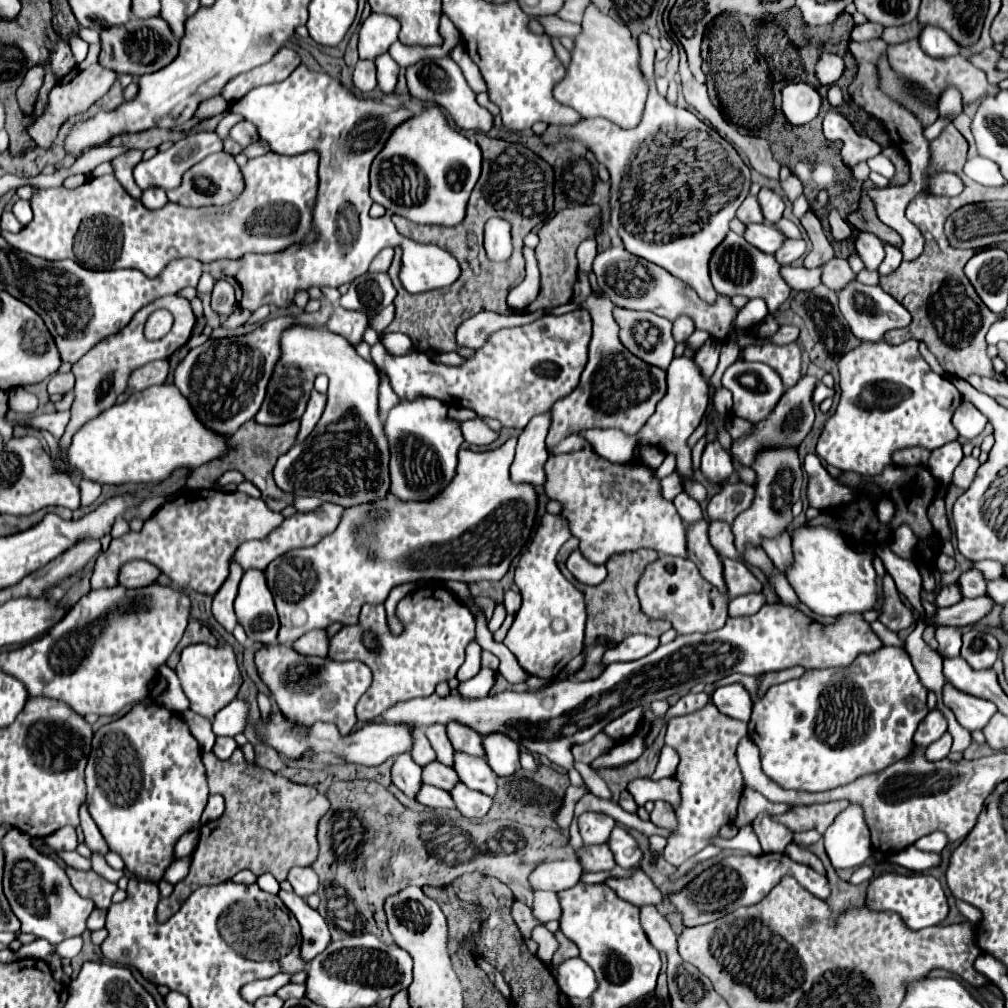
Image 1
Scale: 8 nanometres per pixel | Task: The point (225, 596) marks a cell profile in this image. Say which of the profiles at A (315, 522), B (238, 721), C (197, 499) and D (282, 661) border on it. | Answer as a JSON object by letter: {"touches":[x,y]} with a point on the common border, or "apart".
{"A":{"touches":[239,565]},"B":"apart","C":{"touches":[226,578]},"D":"apart"}

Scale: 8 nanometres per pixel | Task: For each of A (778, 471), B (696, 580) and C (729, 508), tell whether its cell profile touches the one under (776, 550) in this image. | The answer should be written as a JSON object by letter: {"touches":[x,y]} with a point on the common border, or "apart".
{"A":{"touches":[772,538]},"B":"apart","C":"apart"}

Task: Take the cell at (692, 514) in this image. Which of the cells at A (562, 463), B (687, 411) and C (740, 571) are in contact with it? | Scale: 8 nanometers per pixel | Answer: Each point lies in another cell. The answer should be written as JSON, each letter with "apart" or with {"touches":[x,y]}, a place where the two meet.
{"A":{"touches":[678,514]},"B":{"touches":[693,497]},"C":"apart"}

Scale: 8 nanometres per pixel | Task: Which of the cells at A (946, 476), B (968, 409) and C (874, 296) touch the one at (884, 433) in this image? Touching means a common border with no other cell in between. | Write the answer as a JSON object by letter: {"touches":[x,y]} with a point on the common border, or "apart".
{"A":{"touches":[944,444]},"B":{"touches":[952,422]},"C":{"touches":[873,341]}}

